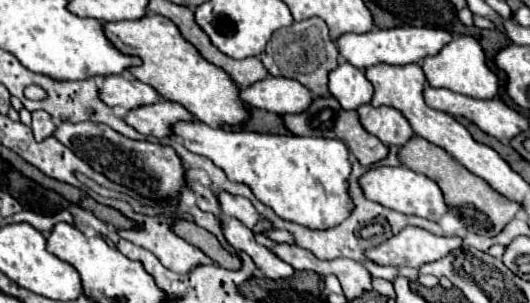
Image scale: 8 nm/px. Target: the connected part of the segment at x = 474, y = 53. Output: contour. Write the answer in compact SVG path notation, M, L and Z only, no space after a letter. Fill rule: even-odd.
M466 35L454 37L454 41L444 45L436 55L424 57L420 67L422 67L430 87L444 87L444 89L450 89L454 93L468 95L468 97L474 97L474 99L492 99L492 97L496 97L498 77L486 65L484 51L482 51L482 47L478 45L478 41L474 37L466 37Z

